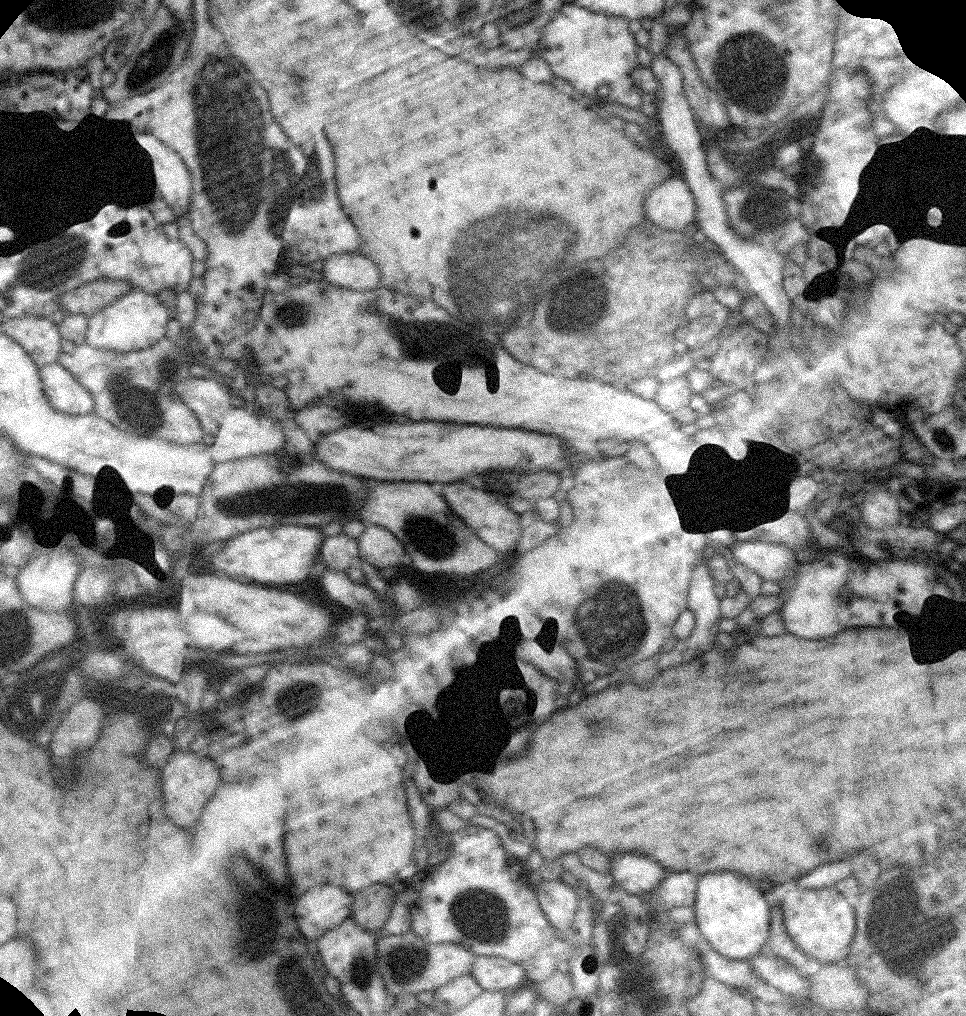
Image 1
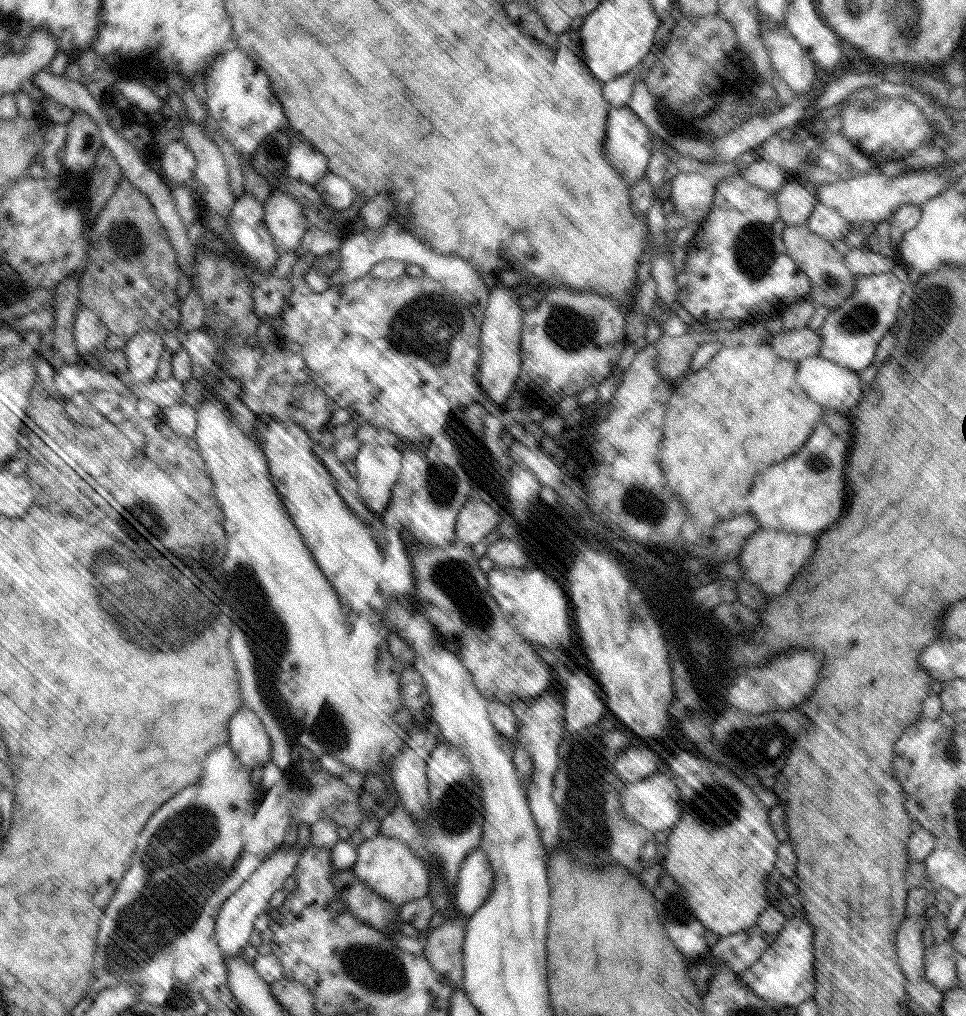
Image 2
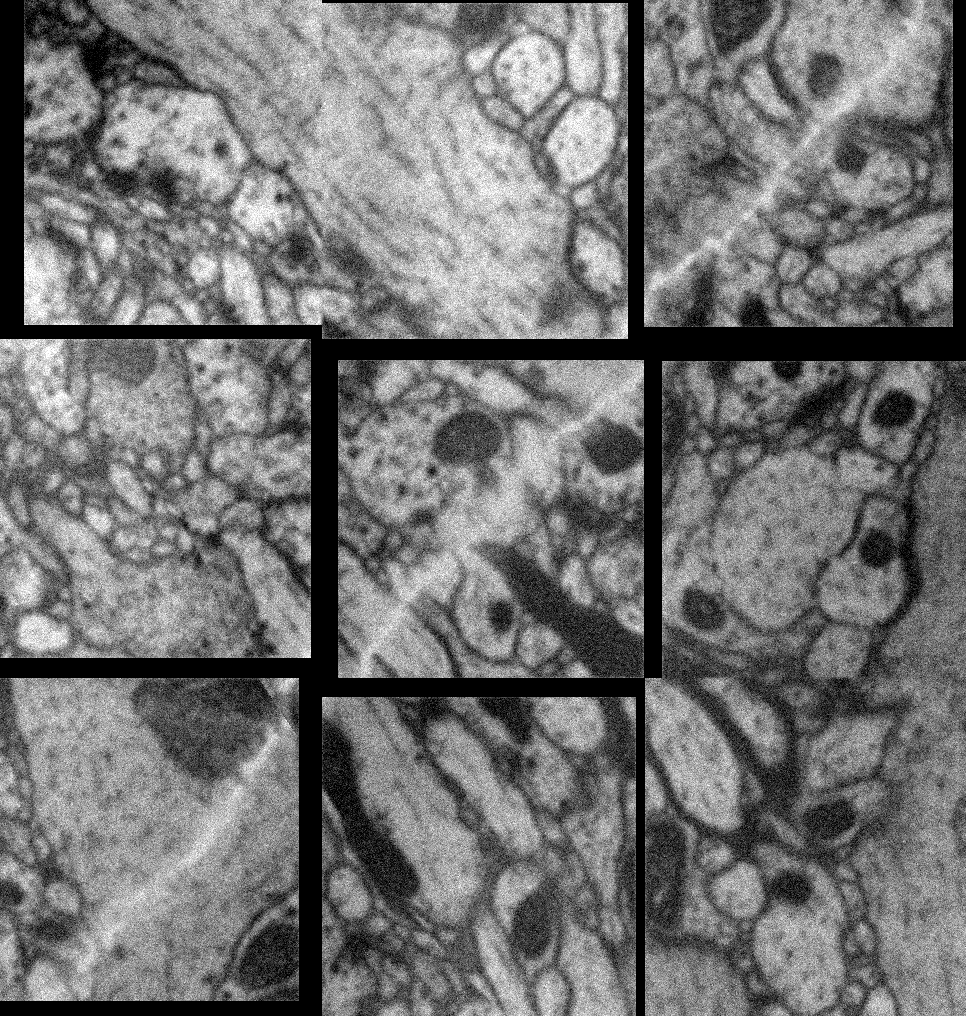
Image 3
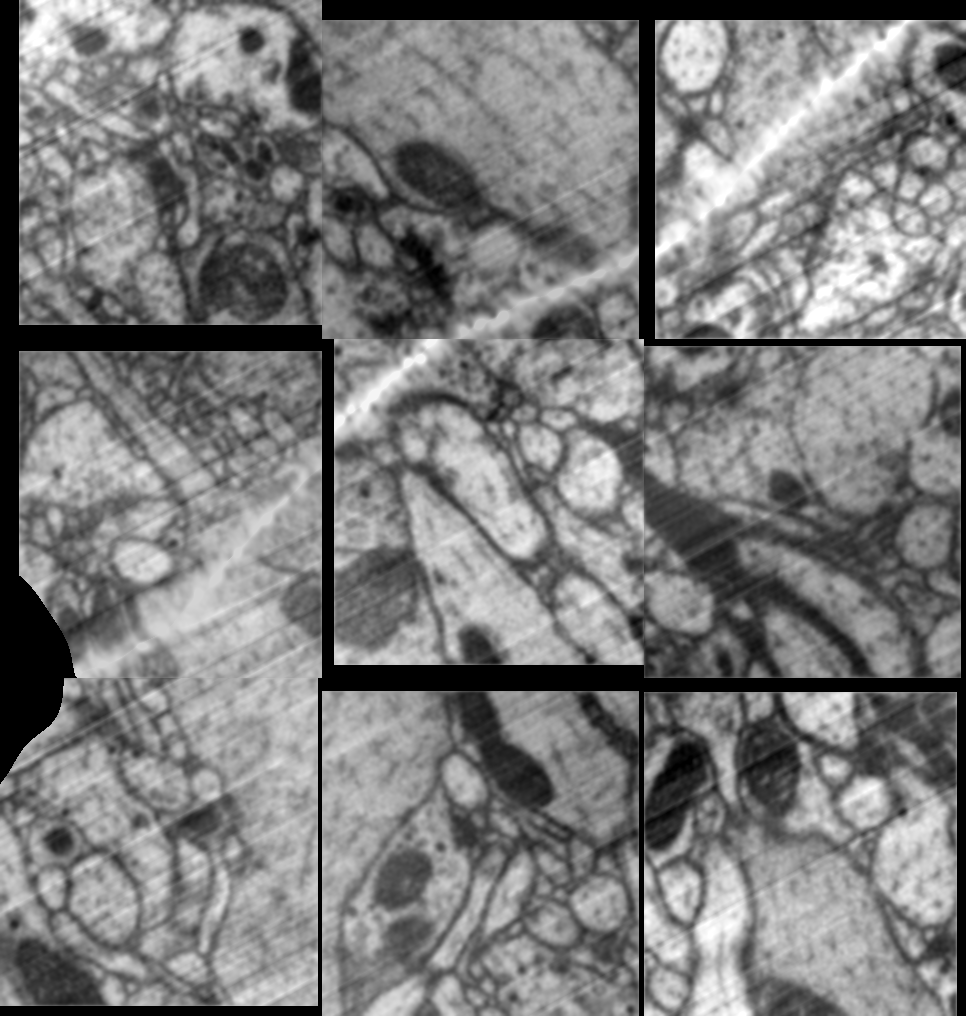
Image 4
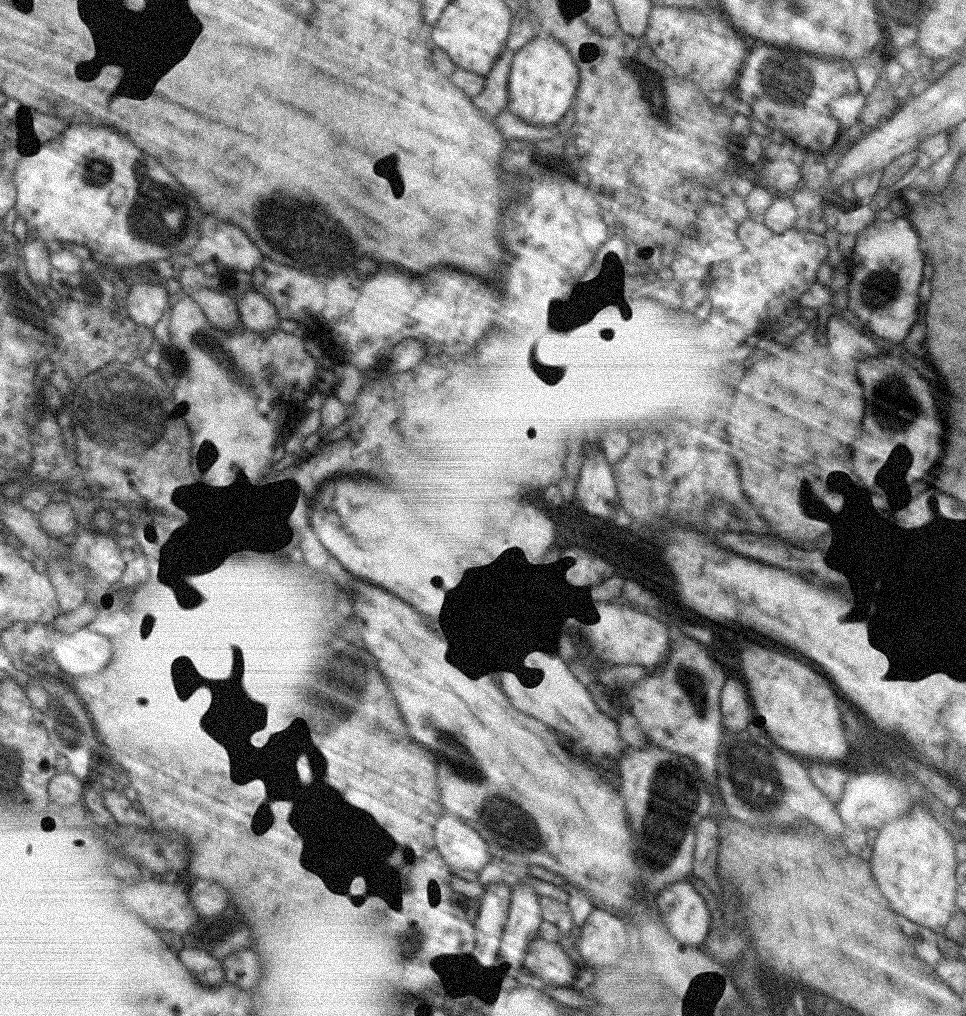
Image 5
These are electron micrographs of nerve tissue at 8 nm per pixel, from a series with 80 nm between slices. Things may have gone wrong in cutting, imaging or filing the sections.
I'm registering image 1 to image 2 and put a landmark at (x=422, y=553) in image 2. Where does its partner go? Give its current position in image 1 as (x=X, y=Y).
(x=386, y=490)

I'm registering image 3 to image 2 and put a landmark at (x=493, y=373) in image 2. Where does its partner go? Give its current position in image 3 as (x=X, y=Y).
(x=537, y=500)

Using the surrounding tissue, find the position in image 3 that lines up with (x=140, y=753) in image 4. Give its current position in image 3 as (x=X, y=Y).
(x=5, y=856)

